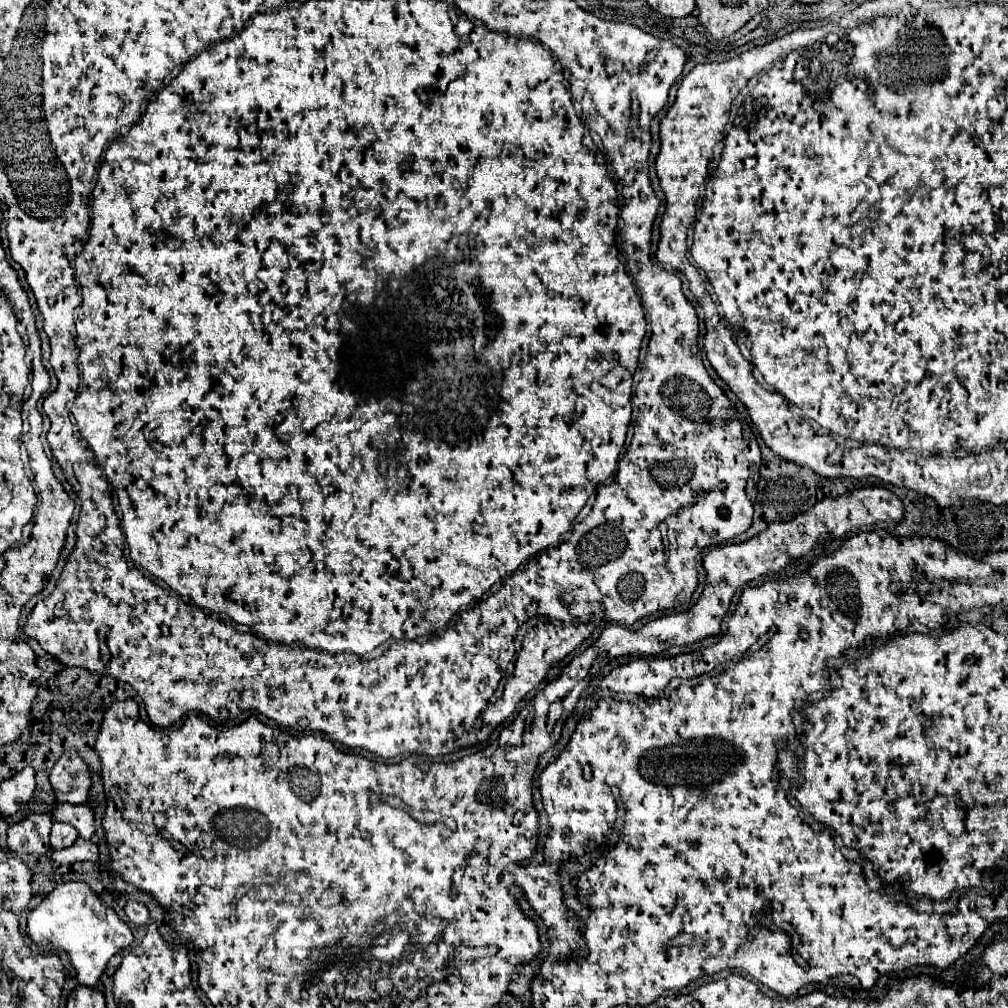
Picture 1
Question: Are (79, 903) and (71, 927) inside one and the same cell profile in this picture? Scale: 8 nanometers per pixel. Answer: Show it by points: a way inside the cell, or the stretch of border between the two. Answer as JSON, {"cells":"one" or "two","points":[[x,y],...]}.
{"cells":"one","points":[[70,915]]}

